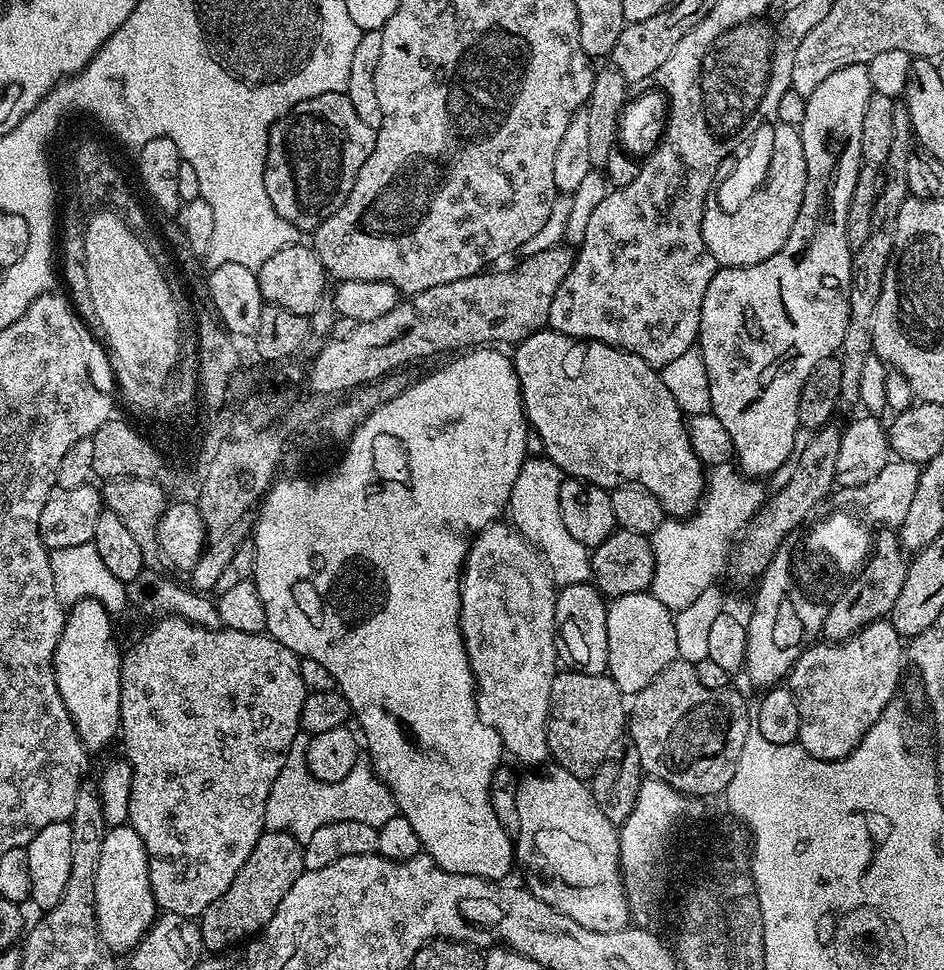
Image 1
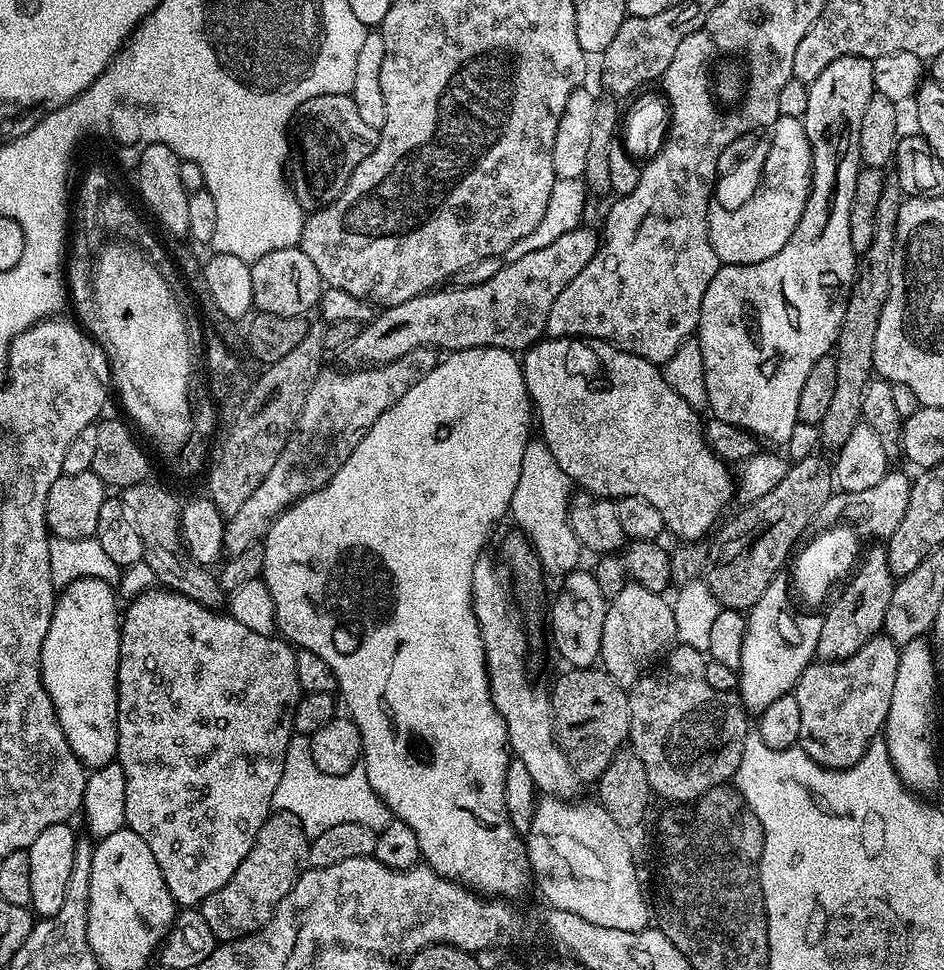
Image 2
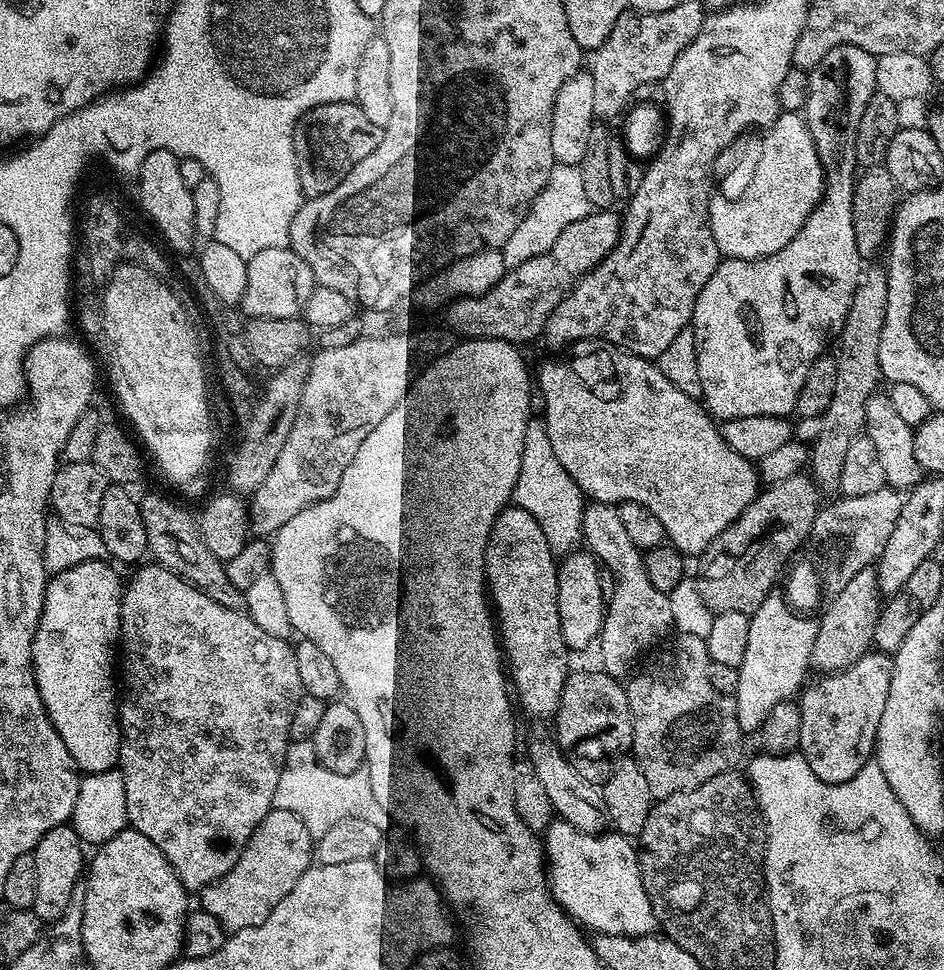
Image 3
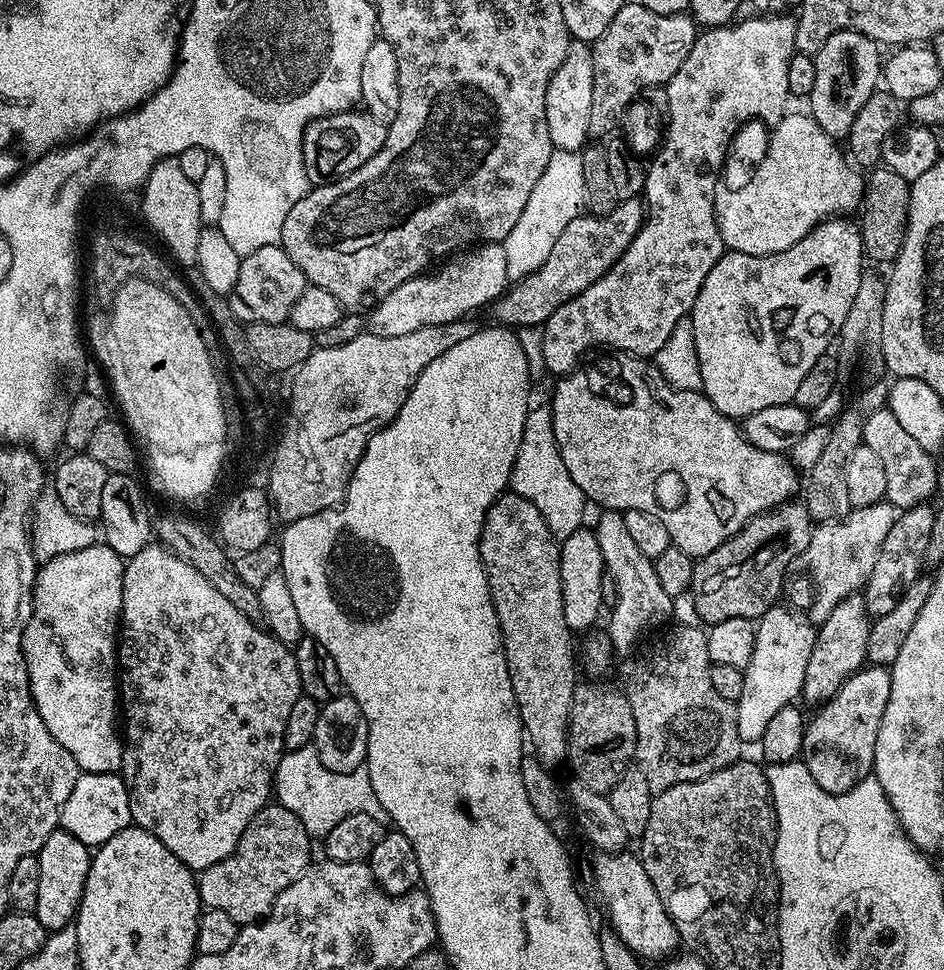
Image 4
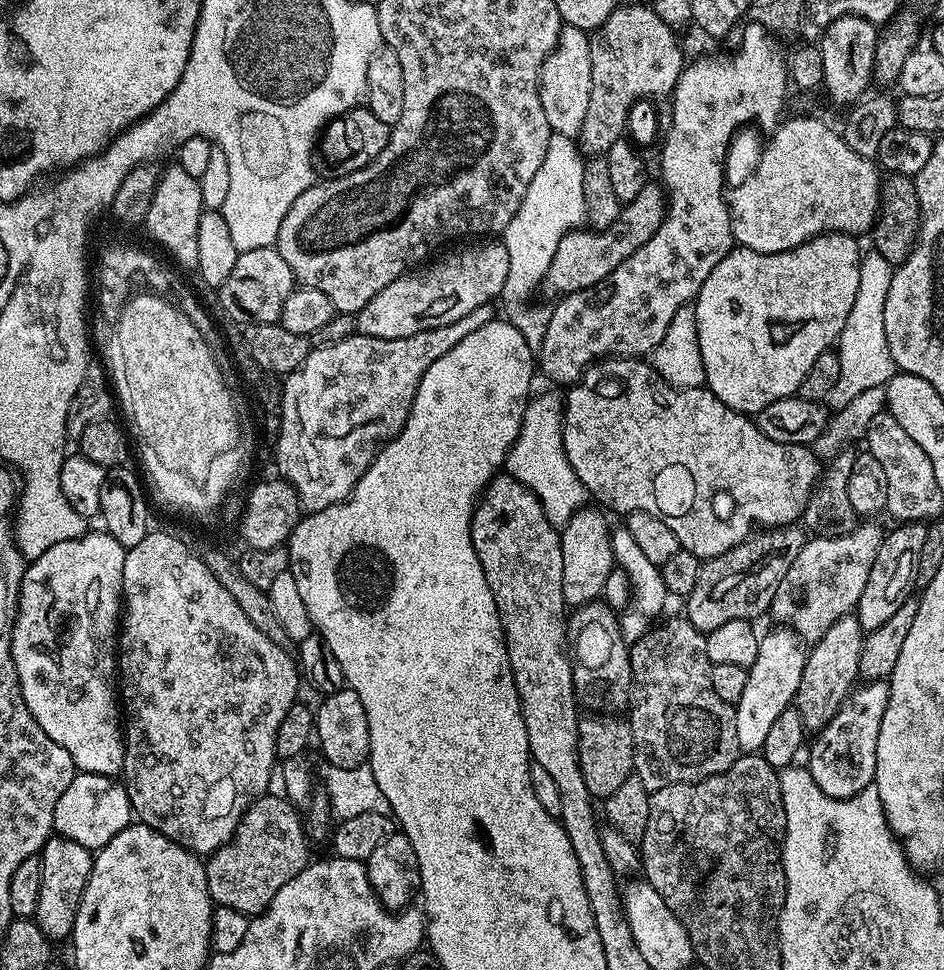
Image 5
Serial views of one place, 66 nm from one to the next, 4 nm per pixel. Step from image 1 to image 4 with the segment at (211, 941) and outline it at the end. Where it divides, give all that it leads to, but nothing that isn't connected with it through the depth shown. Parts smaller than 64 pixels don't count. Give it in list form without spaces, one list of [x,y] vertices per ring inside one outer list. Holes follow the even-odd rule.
[[[269,802],[246,826],[238,846],[220,862],[199,873],[200,902],[205,909],[213,908],[230,914],[238,926],[264,919],[274,906],[278,894],[286,890],[302,873],[308,871],[312,856],[308,831],[290,810]]]

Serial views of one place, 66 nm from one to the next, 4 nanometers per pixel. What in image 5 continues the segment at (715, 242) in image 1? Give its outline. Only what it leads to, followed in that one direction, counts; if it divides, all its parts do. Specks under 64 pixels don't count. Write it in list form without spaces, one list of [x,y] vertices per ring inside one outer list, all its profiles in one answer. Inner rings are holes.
[[[808,116],[787,120],[772,137],[767,137],[761,160],[750,178],[731,189],[728,213],[733,241],[755,252],[785,252],[823,232],[847,232],[854,237],[859,237],[860,232],[867,233],[880,211],[881,169],[869,157],[854,154],[843,135],[830,125]]]

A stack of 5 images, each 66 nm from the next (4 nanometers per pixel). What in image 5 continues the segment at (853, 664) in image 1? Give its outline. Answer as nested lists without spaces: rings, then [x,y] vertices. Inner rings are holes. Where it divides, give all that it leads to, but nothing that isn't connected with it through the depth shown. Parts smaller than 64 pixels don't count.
[[[888,680],[861,683],[842,702],[834,718],[819,732],[807,749],[806,767],[818,790],[835,800],[849,800],[862,790],[873,787],[878,758],[878,730],[882,730],[882,714],[890,702]]]

